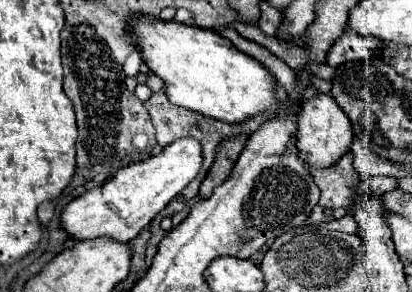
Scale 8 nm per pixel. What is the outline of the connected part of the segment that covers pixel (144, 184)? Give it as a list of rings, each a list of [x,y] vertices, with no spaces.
[[[192,137],[178,139],[172,145],[164,147],[160,155],[116,171],[114,177],[110,177],[102,189],[94,187],[72,199],[70,205],[62,209],[60,227],[74,241],[110,237],[120,243],[128,243],[198,175],[200,163],[200,143]]]

